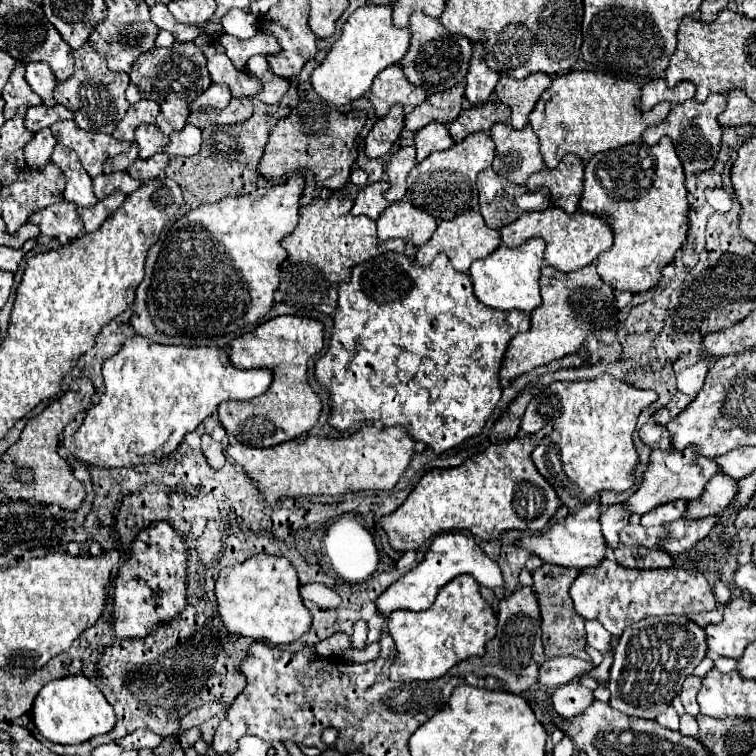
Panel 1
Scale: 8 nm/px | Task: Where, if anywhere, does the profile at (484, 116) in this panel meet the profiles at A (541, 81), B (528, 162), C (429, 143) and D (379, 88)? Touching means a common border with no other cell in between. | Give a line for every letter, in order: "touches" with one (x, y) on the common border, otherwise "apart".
A: touches (506, 106)
B: touches (498, 123)
C: touches (450, 135)
D: apart

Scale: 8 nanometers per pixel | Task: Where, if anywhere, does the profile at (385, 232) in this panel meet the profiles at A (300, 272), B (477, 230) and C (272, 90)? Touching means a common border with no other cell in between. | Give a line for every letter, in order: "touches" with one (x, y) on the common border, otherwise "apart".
A: touches (388, 239)
B: touches (430, 237)
C: apart

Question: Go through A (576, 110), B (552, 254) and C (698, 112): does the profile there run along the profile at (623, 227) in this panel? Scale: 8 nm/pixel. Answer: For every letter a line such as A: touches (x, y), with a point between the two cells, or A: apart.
A: touches (612, 149)
B: touches (607, 223)
C: touches (673, 147)

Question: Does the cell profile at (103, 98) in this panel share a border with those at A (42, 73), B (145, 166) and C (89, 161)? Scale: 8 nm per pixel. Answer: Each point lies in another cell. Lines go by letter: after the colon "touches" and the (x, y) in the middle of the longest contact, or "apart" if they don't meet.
A: touches (53, 92)
B: apart
C: touches (89, 131)

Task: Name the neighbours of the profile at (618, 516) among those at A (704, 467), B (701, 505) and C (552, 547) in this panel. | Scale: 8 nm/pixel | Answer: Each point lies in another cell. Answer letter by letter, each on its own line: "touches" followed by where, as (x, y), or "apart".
A: touches (628, 509)
B: apart
C: touches (601, 530)

